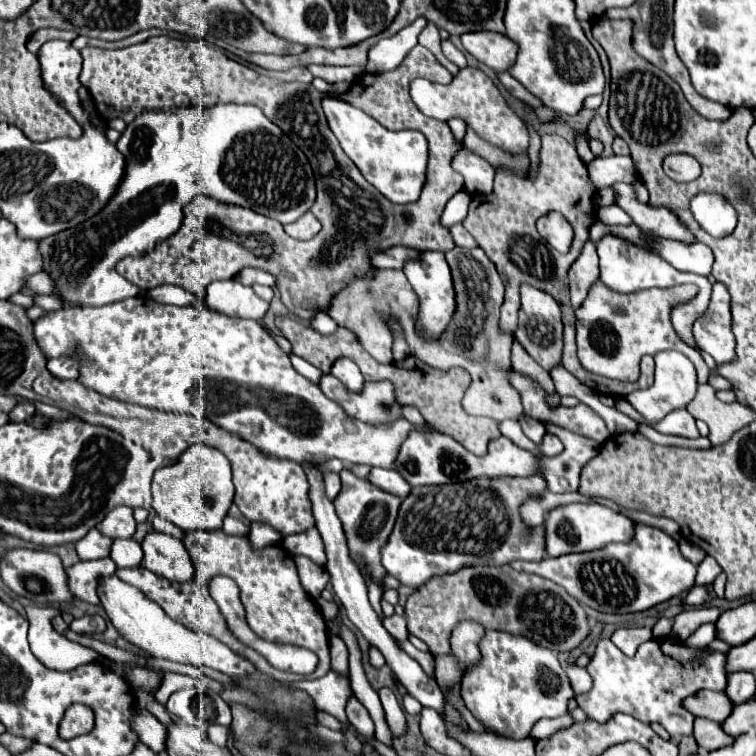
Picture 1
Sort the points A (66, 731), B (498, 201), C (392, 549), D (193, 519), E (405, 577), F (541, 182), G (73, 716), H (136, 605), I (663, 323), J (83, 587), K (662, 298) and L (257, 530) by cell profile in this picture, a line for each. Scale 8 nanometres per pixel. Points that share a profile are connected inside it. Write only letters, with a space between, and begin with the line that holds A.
A G
B F
C E
D
H
I K
J
L

